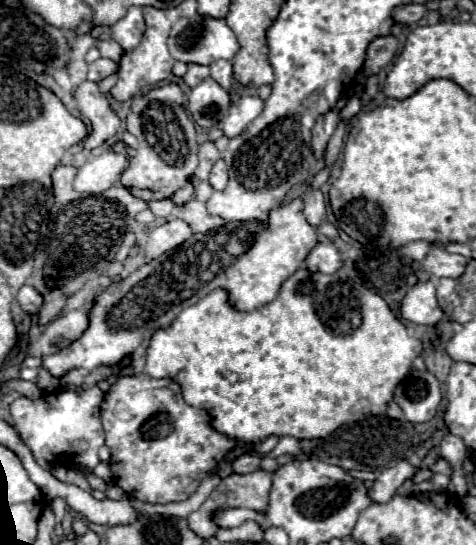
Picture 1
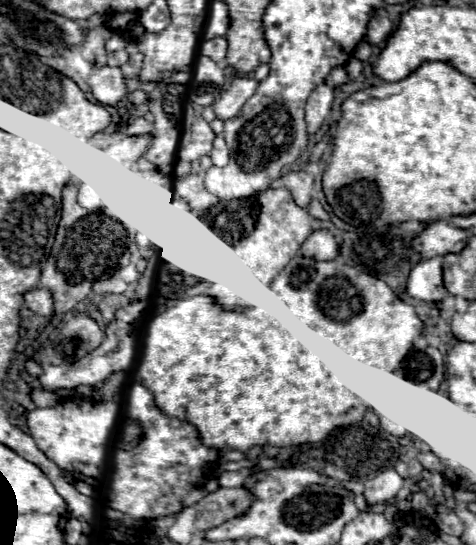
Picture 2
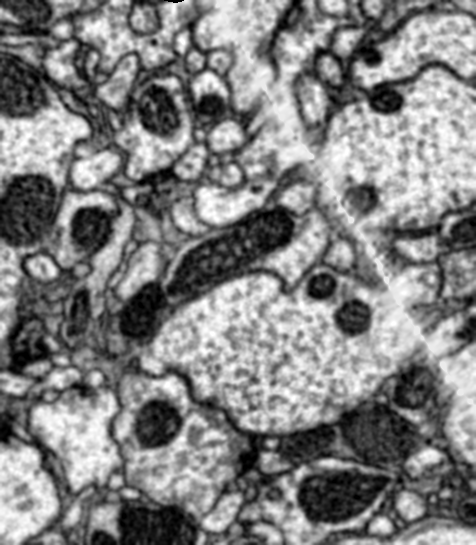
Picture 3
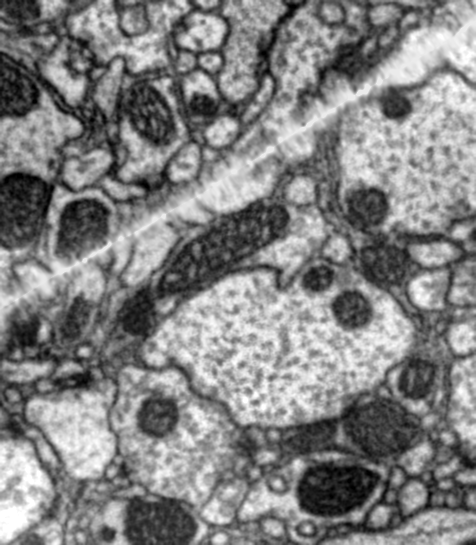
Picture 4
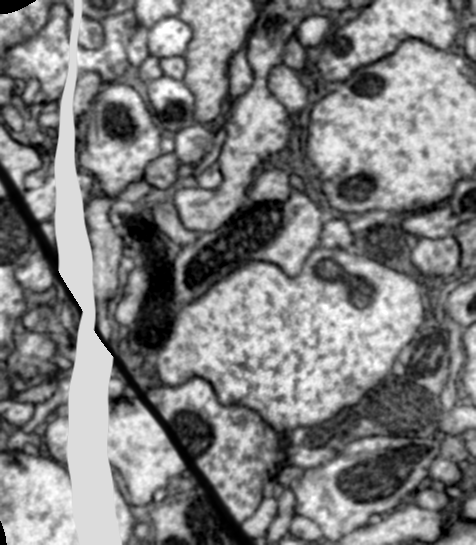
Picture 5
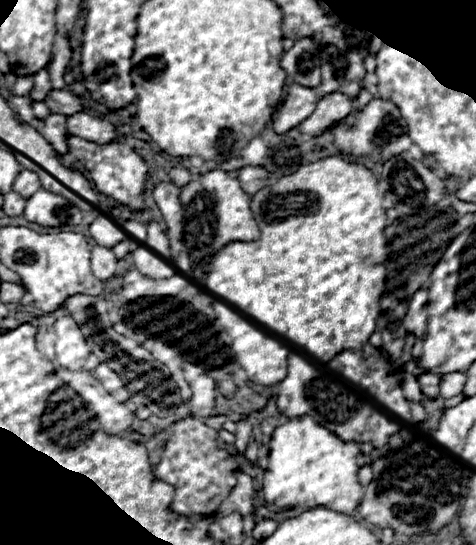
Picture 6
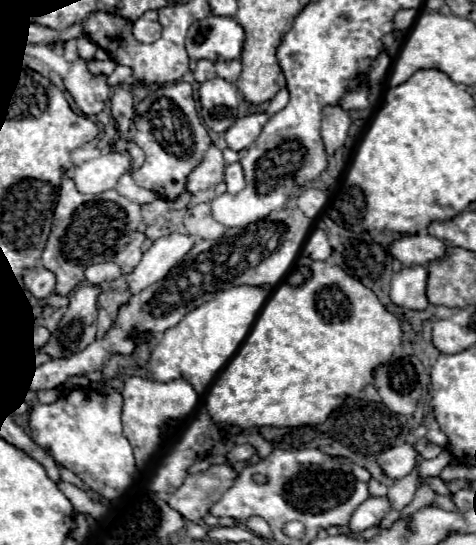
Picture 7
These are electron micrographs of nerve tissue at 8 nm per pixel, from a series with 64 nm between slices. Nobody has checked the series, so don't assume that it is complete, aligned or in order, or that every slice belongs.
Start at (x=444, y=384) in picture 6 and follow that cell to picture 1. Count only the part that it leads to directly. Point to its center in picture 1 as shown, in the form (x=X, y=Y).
(x=276, y=537)

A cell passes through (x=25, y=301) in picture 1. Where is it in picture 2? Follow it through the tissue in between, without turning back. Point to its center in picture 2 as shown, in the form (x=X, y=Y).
(x=39, y=301)

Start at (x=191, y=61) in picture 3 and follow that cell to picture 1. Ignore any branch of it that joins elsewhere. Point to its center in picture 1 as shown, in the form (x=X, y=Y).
(x=194, y=76)

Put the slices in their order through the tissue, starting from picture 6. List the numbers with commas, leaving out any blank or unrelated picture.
6, 5, 3, 4, 7, 2, 1

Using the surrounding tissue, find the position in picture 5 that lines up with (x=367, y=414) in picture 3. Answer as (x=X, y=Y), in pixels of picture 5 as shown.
(x=389, y=390)

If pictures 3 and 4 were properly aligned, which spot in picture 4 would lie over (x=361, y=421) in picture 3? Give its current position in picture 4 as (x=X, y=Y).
(x=361, y=411)

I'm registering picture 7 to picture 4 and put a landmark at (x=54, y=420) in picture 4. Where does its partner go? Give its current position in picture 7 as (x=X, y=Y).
(x=66, y=433)

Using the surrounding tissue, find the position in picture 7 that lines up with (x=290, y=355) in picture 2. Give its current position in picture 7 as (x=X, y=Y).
(x=289, y=343)

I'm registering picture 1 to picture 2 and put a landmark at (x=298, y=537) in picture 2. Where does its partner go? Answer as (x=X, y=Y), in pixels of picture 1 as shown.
(x=311, y=526)

